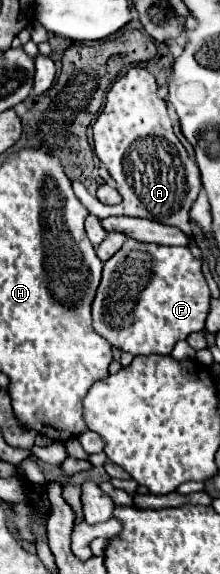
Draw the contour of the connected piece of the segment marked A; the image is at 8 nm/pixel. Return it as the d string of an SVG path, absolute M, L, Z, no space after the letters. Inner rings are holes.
M131 67L107 93L107 103L93 125L93 149L123 197L119 205L83 203L83 207L103 219L109 215L129 215L173 225L191 235L189 209L203 189L199 167L189 159L185 147L173 133L167 103L157 95L155 77L143 67Z

